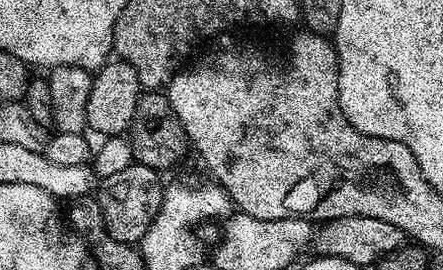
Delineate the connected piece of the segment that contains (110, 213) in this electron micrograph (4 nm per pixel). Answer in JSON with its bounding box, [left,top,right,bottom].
[96,162,163,245]

